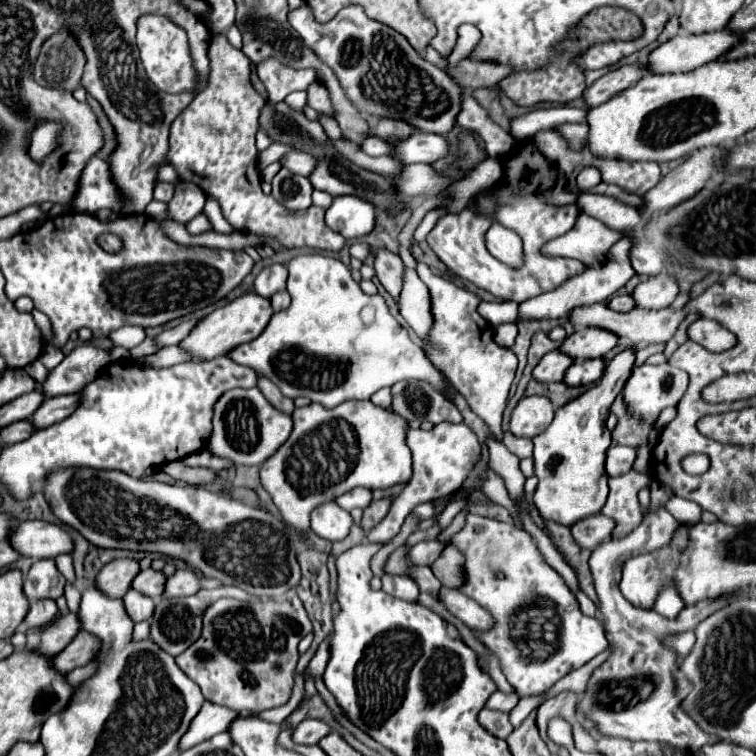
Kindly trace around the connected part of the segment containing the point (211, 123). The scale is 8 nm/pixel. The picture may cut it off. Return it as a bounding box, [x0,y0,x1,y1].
[167,34,345,249]

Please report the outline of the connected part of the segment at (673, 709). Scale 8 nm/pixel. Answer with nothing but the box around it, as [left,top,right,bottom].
[577,507,731,751]

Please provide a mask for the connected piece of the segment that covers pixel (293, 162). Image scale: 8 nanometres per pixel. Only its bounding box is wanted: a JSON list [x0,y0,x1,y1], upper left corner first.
[279,151,315,175]

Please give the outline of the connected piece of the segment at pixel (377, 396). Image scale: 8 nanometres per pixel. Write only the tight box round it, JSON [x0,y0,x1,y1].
[371,387,391,409]

